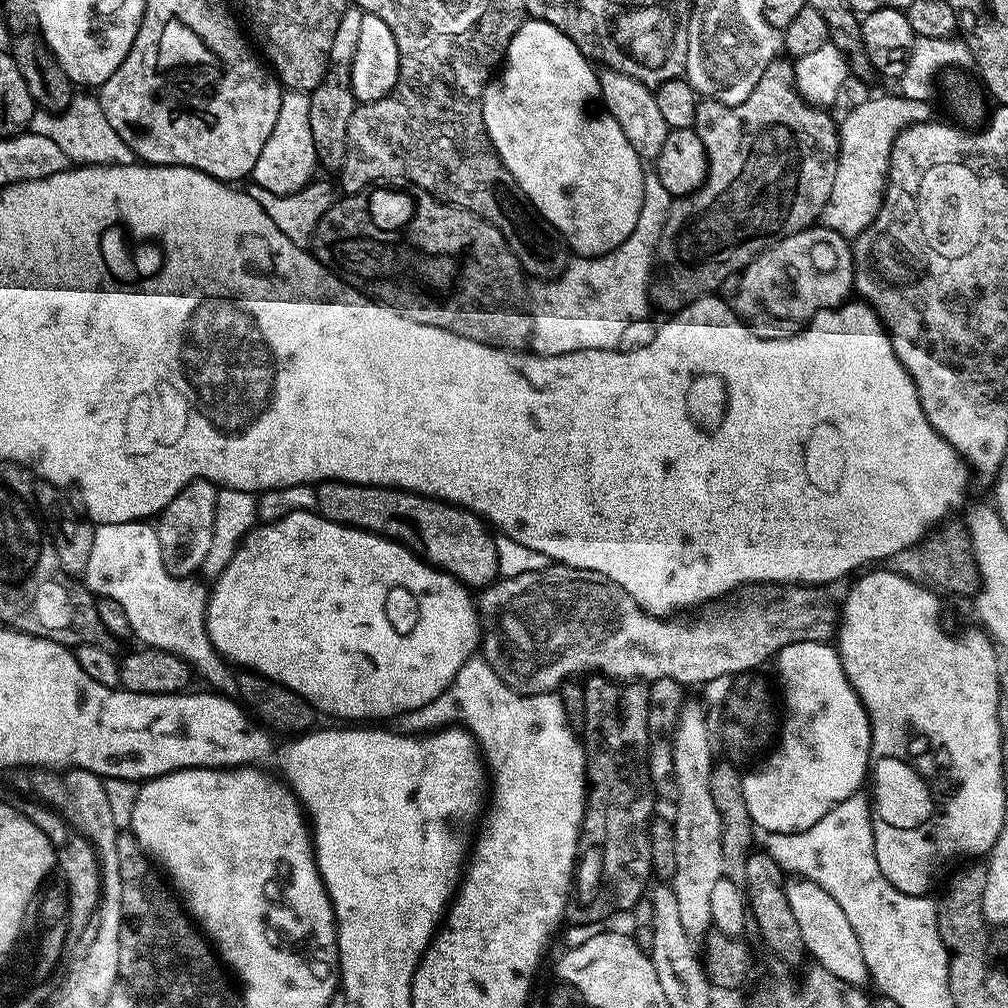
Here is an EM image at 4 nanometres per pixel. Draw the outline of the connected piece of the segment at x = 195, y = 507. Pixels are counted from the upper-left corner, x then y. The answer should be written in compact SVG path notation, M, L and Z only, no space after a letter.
M194 480L187 484L159 513L155 529L158 542L161 543L161 554L165 570L174 577L188 578L200 572L202 562L206 558L206 550L210 550L210 538L214 530L216 517L217 485L209 480Z

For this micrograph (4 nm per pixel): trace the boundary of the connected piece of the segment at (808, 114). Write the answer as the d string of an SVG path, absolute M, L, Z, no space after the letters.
M777 58L766 66L762 78L758 78L758 86L750 90L750 94L742 102L737 104L723 104L717 100L701 99L694 125L698 138L708 155L708 176L703 186L688 196L677 196L673 199L668 217L664 223L664 229L660 235L660 242L656 245L656 260L658 271L654 276L654 283L650 288L650 300L664 311L664 314L675 314L685 304L699 300L700 297L709 294L716 294L723 289L724 283L733 279L737 274L743 272L744 267L758 254L762 254L771 244L776 244L782 238L790 234L800 232L803 228L811 228L824 215L824 207L834 190L834 174L838 174L838 158L840 157L840 134L837 121L832 121L827 116L825 109L820 106L813 106L804 99L796 90L794 83L794 68L787 59Z

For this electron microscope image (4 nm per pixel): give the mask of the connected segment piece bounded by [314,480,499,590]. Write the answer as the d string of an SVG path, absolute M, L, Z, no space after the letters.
M326 480L323 484L315 485L314 489L316 491L315 507L319 515L326 517L327 520L333 520L335 524L346 524L365 532L375 532L406 542L407 547L432 567L440 569L441 572L449 572L461 584L471 586L473 589L483 589L497 579L499 558L493 533L489 531L481 517L467 510L449 506L443 502L433 502L431 499L411 492L397 491L395 488L367 488L365 484L343 484L340 480Z

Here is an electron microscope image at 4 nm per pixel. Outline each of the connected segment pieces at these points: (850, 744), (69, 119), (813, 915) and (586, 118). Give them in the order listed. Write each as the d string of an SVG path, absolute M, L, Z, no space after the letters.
M818 640L814 642L794 642L783 648L781 652L776 653L775 664L776 672L780 675L780 688L784 691L782 727L778 732L778 743L775 745L775 748L777 747L776 753L757 772L745 771L743 773L742 798L746 798L746 810L750 810L750 818L757 829L764 832L801 832L810 826L814 826L814 822L818 822L831 808L838 806L846 798L857 795L863 789L860 788L863 784L865 787L866 777L870 772L870 757L872 755L872 727L868 721L868 711L864 708L864 703L858 698L854 686L850 686L850 682L846 678L839 651L831 643Z
M73 95L70 106L60 112L46 112L38 110L32 116L31 131L50 138L55 145L60 146L69 161L80 166L95 166L97 164L130 164L133 163L134 154L126 142L106 122L106 114L102 110L99 99L95 95Z
M796 878L791 882L793 884L789 883L786 888L788 901L790 908L794 910L794 918L798 921L798 930L802 930L807 955L812 955L819 967L830 970L834 978L842 978L842 982L847 984L867 985L870 980L868 963L858 934L854 934L854 926L850 926L850 918L846 918L842 906L838 906L838 902L834 902L834 898L830 898L830 894L826 894L826 890L822 890L822 886L814 882L803 878Z
M525 19L524 25L514 34L510 42L507 57L499 73L500 80L499 76L489 80L484 97L480 99L484 129L488 131L490 142L496 153L500 155L500 161L506 166L506 170L510 170L510 174L518 182L526 198L530 198L533 206L564 235L569 249L577 257L604 256L608 252L613 252L622 242L626 242L626 238L630 238L634 226L638 226L638 214L642 210L644 201L644 177L646 175L646 169L640 165L643 164L642 157L634 150L634 146L630 146L626 134L622 134L622 126L618 126L618 122L614 122L609 112L604 111L600 99L599 75L597 69L592 69L591 62L584 57L584 51L583 47L575 45L570 40L564 28L555 28L545 20Z

